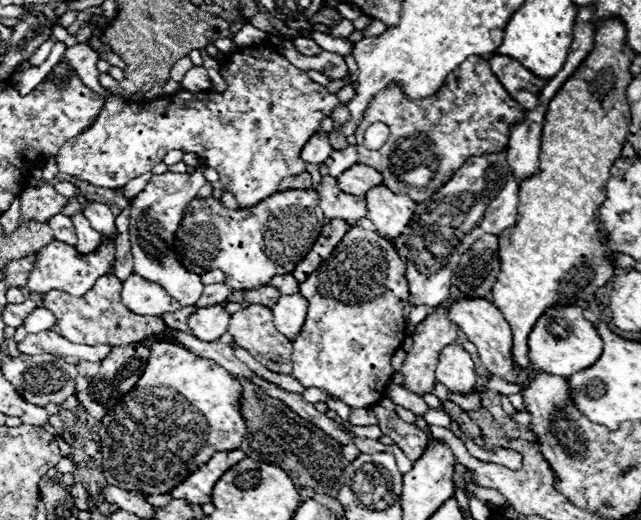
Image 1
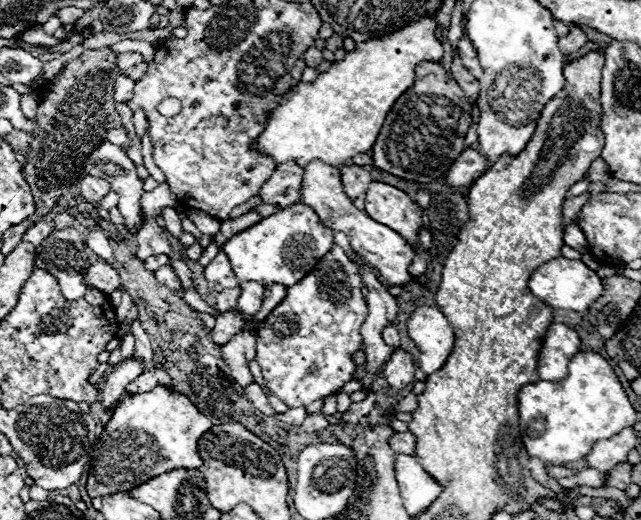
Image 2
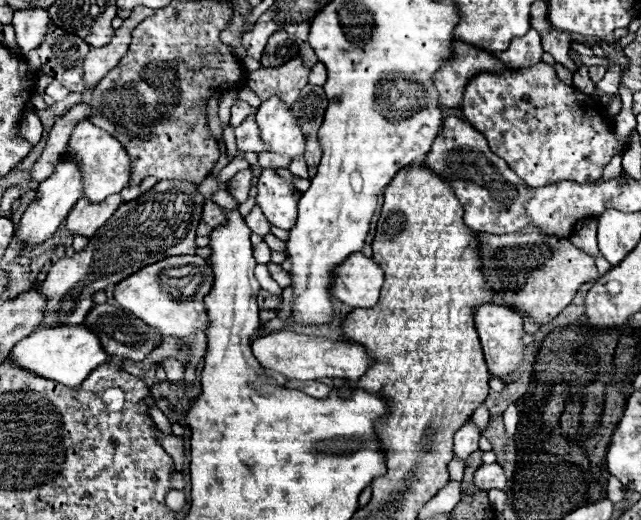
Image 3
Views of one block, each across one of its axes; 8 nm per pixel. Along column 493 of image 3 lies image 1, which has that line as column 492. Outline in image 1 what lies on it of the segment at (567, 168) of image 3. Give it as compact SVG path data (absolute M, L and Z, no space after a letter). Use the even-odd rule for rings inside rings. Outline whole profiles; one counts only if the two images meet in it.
M466 58L454 72L458 72L458 76L448 74L442 88L430 98L406 100L396 84L382 90L370 102L364 122L356 130L358 162L378 170L386 188L396 194L406 194L414 198L414 202L428 200L434 190L444 186L470 156L504 150L508 146L510 126L524 114L524 108L510 98L484 58ZM374 122L384 122L390 128L390 136L380 150L368 150L362 140L366 126ZM420 166L432 172L430 182L422 188L414 188L414 192L408 192L408 182L404 182L402 176Z

